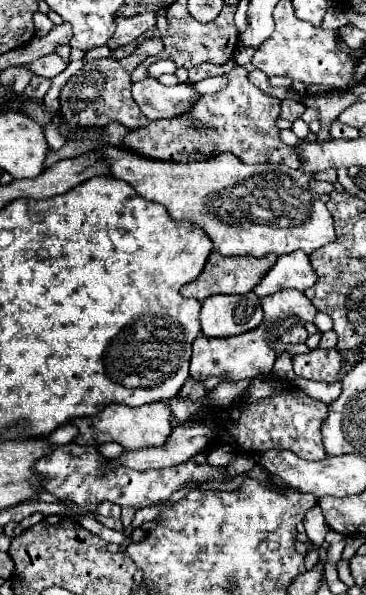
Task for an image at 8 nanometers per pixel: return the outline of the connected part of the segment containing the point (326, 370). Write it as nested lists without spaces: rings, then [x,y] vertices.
[[[313,349],[311,353],[295,355],[293,369],[297,375],[313,381],[335,383],[341,371],[341,353],[337,349]]]

